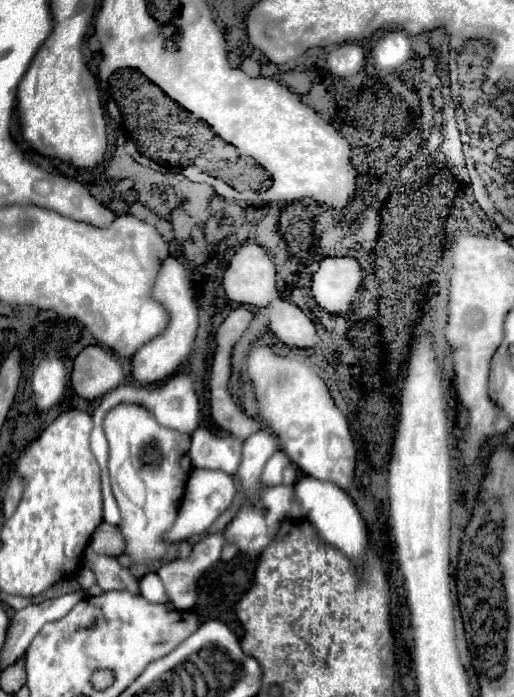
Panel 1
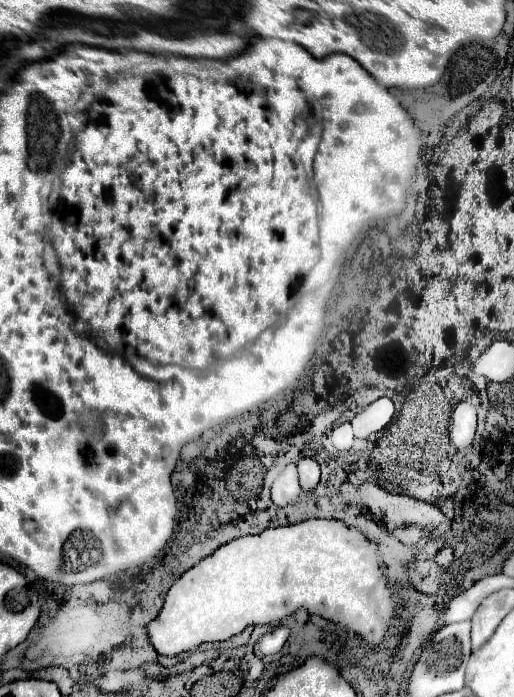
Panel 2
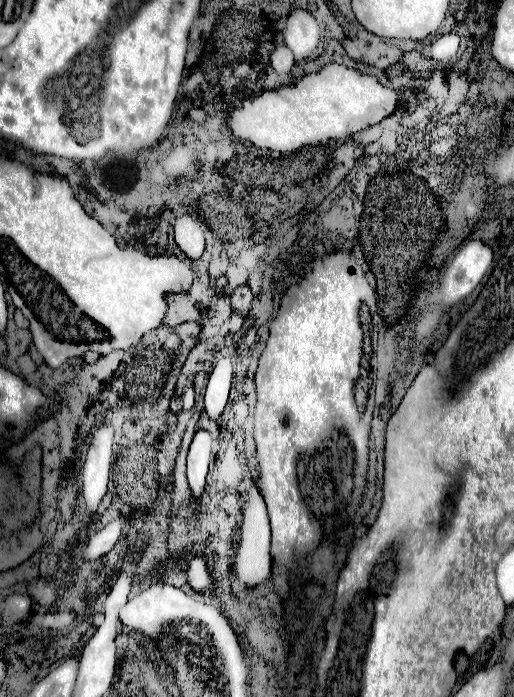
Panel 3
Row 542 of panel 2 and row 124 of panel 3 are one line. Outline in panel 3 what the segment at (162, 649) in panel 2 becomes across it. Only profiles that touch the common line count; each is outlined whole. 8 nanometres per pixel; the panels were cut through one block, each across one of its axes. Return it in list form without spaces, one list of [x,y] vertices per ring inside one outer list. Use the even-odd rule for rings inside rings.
[[[326,64],[320,72],[304,74],[294,84],[280,86],[276,90],[262,90],[258,94],[244,92],[242,98],[236,100],[236,108],[228,114],[228,134],[232,140],[250,142],[256,148],[268,148],[276,152],[296,152],[304,146],[326,144],[328,140],[348,138],[368,126],[378,124],[380,120],[394,114],[402,100],[402,90],[384,86],[376,76],[362,74],[344,64]]]

